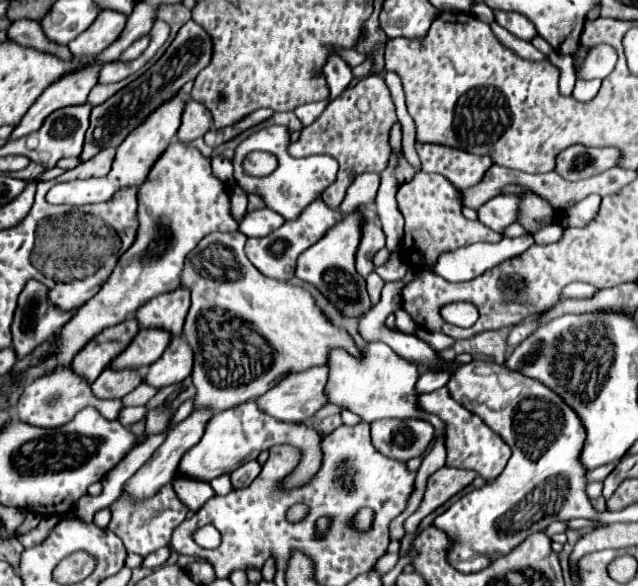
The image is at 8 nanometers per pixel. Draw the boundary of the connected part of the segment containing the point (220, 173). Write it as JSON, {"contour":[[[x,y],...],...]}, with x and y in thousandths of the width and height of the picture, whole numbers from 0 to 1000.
{"contour":[[[337,266],[337,270],[331,270],[331,283],[334,283],[337,304],[343,304],[356,321],[365,321],[365,317],[368,317],[362,273],[356,273],[356,270],[350,270],[350,266]]]}

